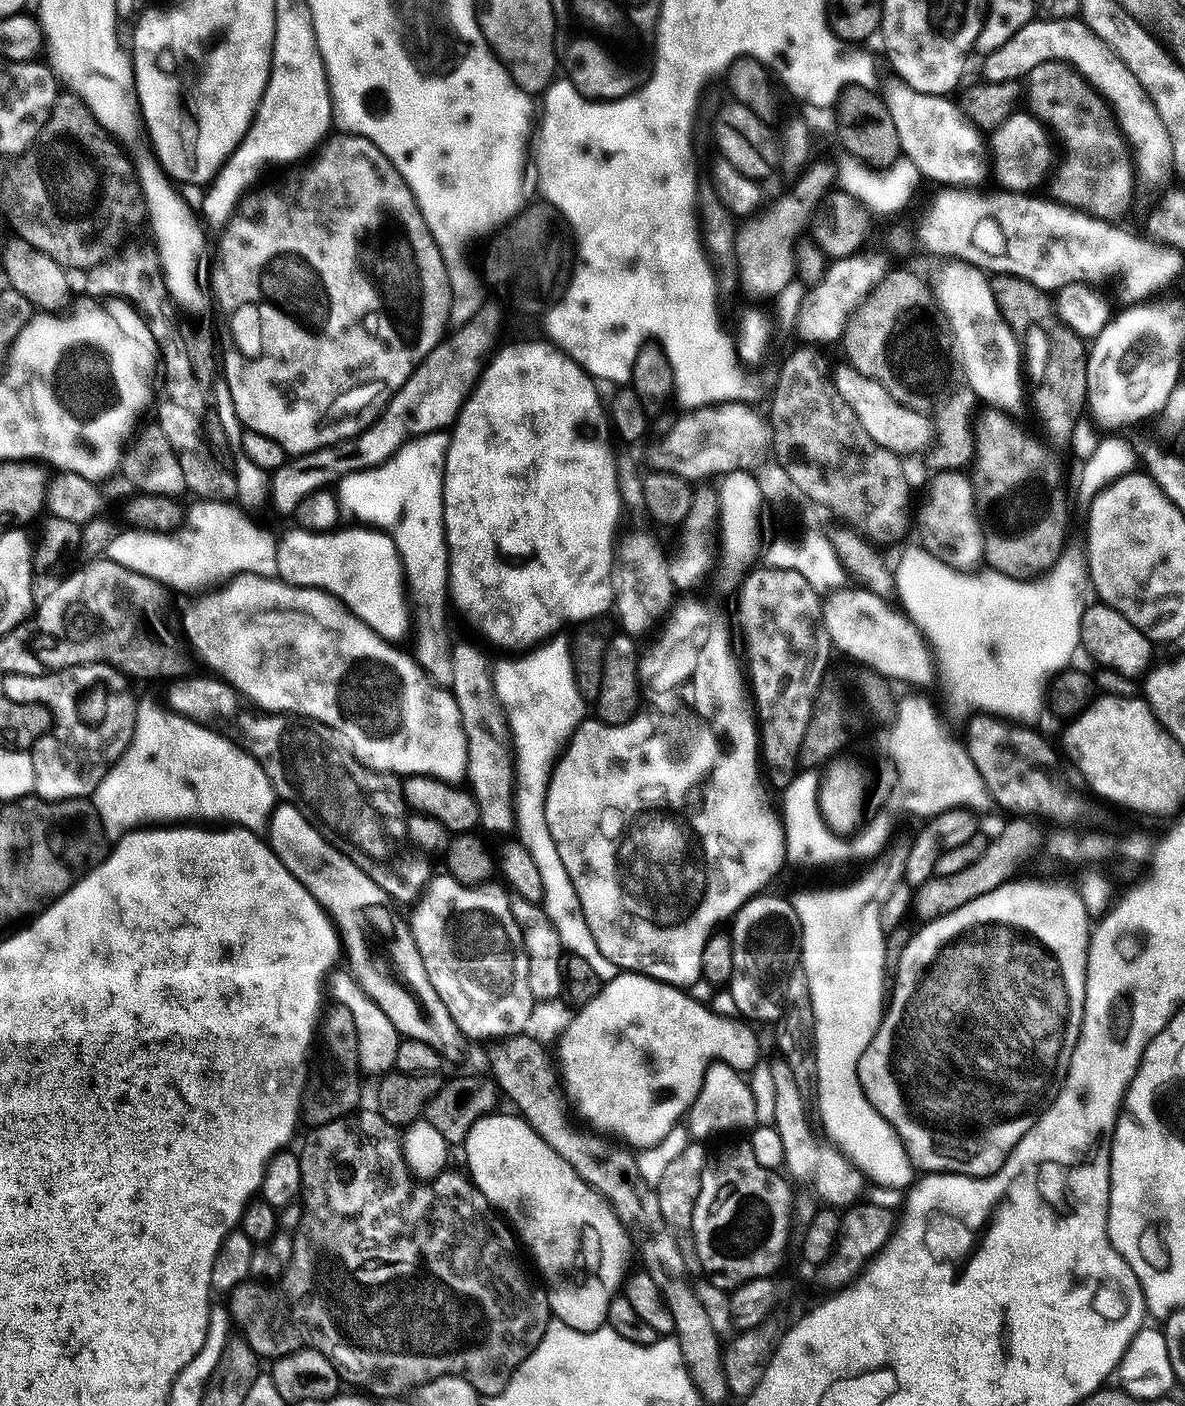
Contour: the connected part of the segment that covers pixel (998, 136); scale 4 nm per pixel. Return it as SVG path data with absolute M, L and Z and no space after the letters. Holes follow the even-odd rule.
M1024 110L1012 113L1002 126L990 133L990 153L994 176L1000 179L999 187L1009 192L1031 193L1040 183L1049 179L1054 168L1052 144L1048 141L1050 132L1035 116ZM1025 112L1025 113L1024 113ZM1049 171L1049 172L1048 172Z

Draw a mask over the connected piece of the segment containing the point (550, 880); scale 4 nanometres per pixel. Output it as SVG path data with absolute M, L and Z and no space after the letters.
M557 634L525 651L517 660L496 660L492 665L492 681L496 697L506 709L507 731L514 745L516 761L516 826L514 836L519 844L526 846L534 861L538 875L542 878L544 899L542 907L550 926L558 930L558 938L565 952L578 954L585 962L594 966L594 974L607 982L616 977L616 964L598 950L590 926L586 926L586 914L582 914L582 902L578 902L578 890L566 874L566 865L554 846L550 826L546 826L546 790L552 776L552 765L558 753L576 730L577 724L585 719L586 702L578 694L572 669L572 645L569 637Z

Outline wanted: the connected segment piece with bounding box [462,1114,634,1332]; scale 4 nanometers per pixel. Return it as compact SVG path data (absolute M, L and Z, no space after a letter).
M489 1114L478 1118L474 1126L466 1134L462 1151L464 1151L464 1160L468 1163L466 1167L467 1175L470 1177L472 1185L480 1191L487 1199L489 1204L496 1209L497 1213L510 1225L513 1233L518 1237L519 1243L528 1247L528 1252L532 1255L532 1260L536 1263L536 1268L540 1271L539 1279L542 1281L542 1287L548 1294L548 1311L555 1319L560 1320L566 1326L570 1326L579 1332L593 1332L599 1328L605 1327L608 1319L608 1307L610 1302L621 1291L622 1283L626 1278L628 1265L628 1251L633 1251L634 1245L629 1237L627 1229L616 1217L616 1212L608 1205L608 1201L603 1196L598 1195L578 1173L572 1169L565 1160L554 1151L550 1145L541 1138L535 1130L528 1125L519 1115L500 1116L501 1114Z

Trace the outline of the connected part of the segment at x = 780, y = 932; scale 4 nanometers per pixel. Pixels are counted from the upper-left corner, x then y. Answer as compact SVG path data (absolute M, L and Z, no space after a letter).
M757 894L731 917L733 974L726 983L732 991L732 1004L745 1021L779 1021L784 1003L784 988L798 960L799 920L795 903L780 896Z

